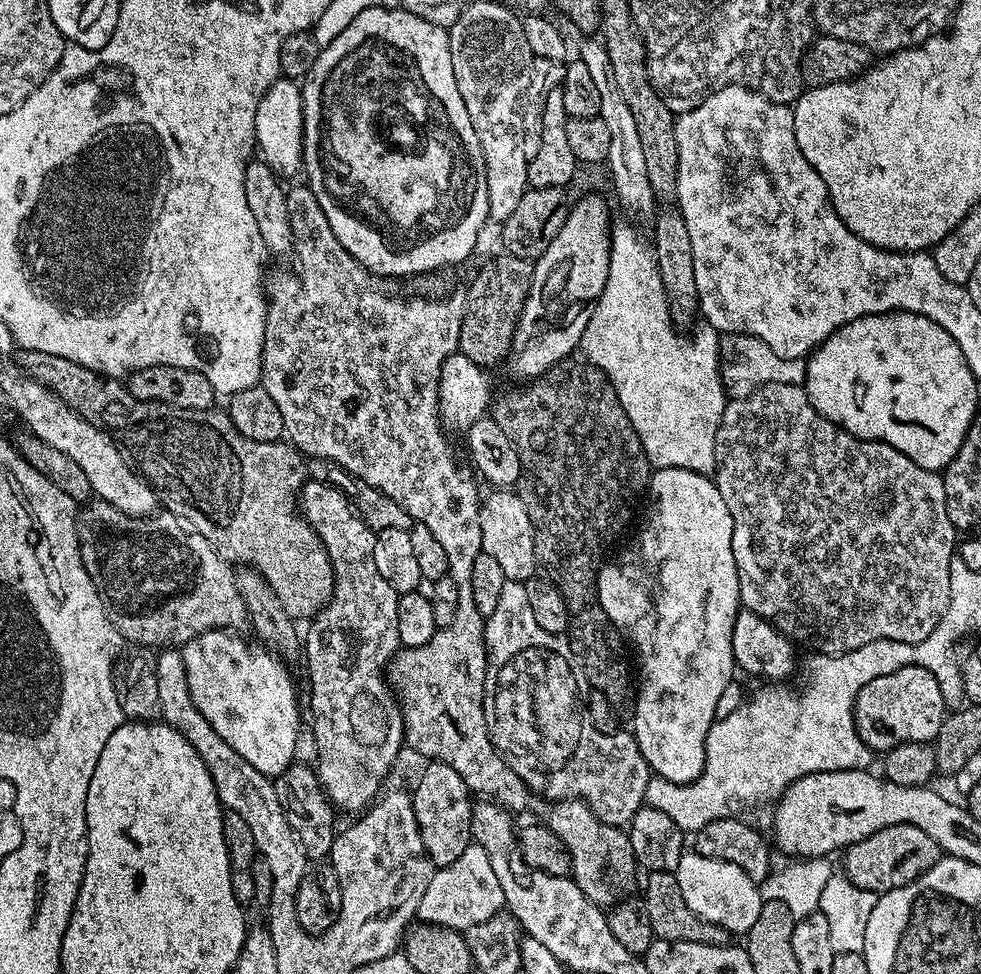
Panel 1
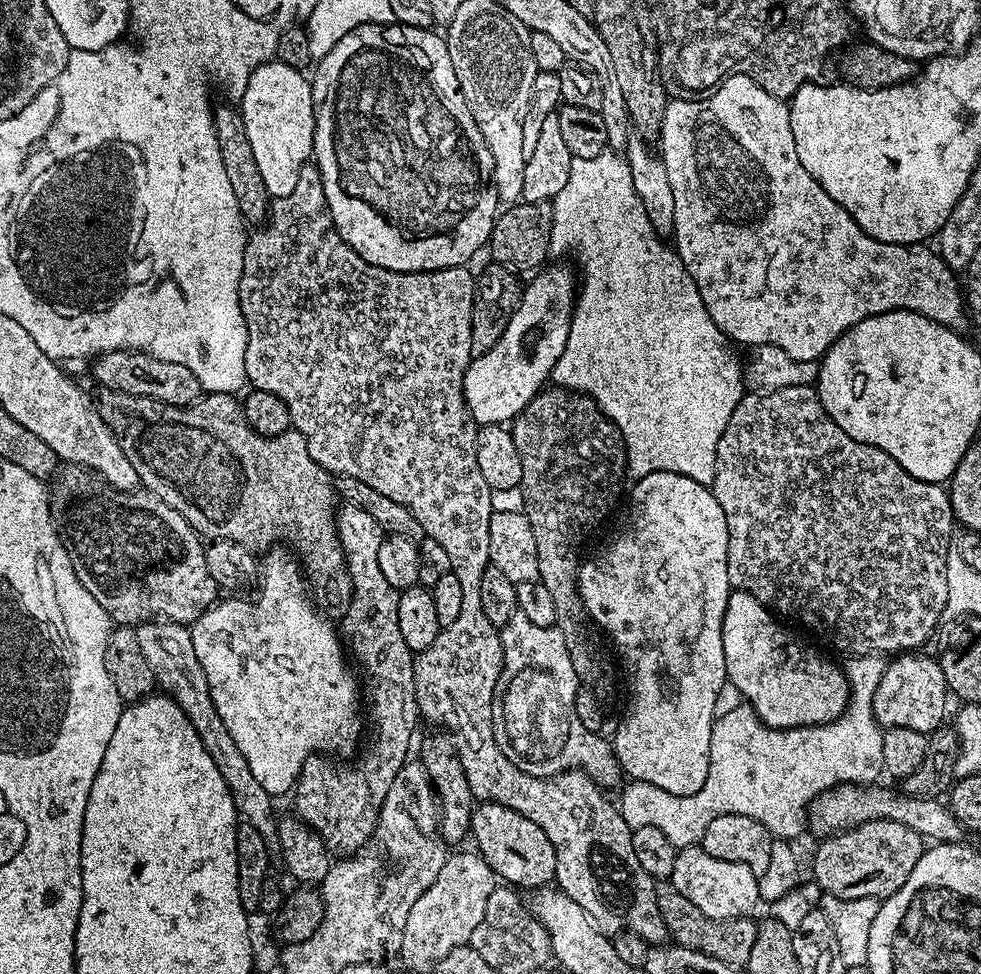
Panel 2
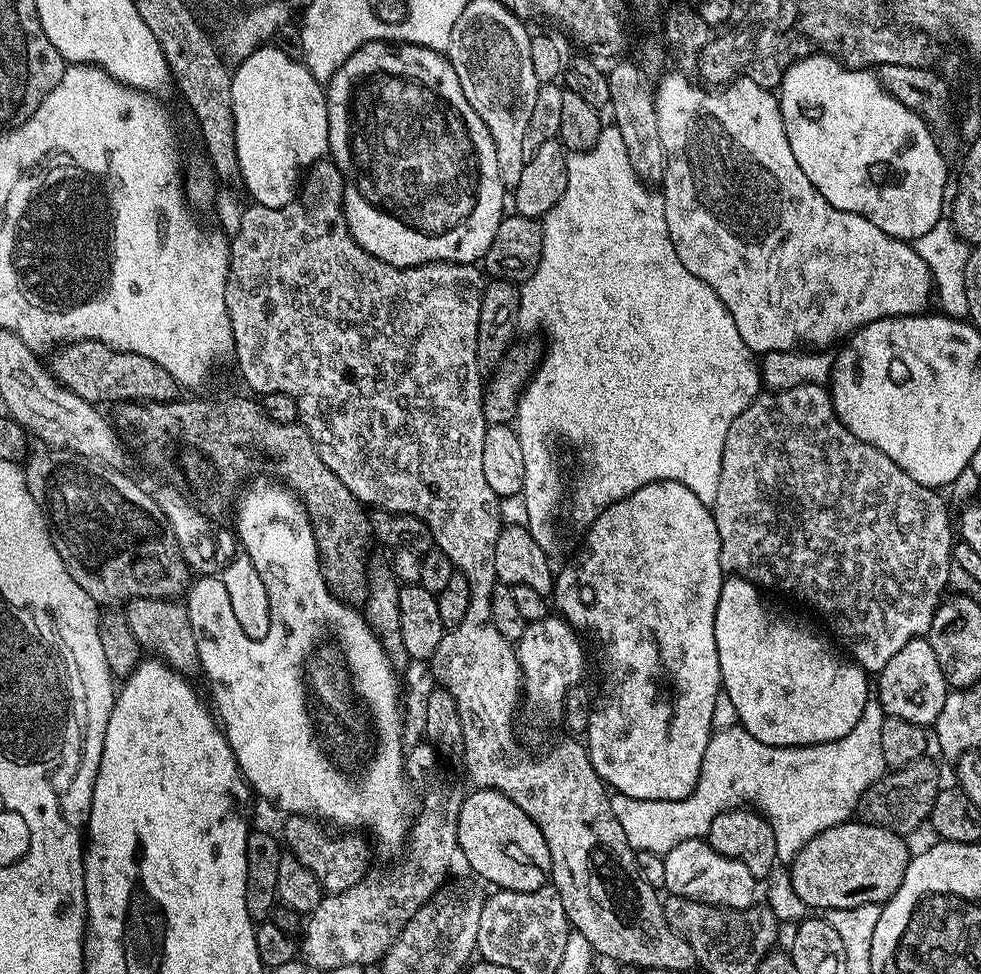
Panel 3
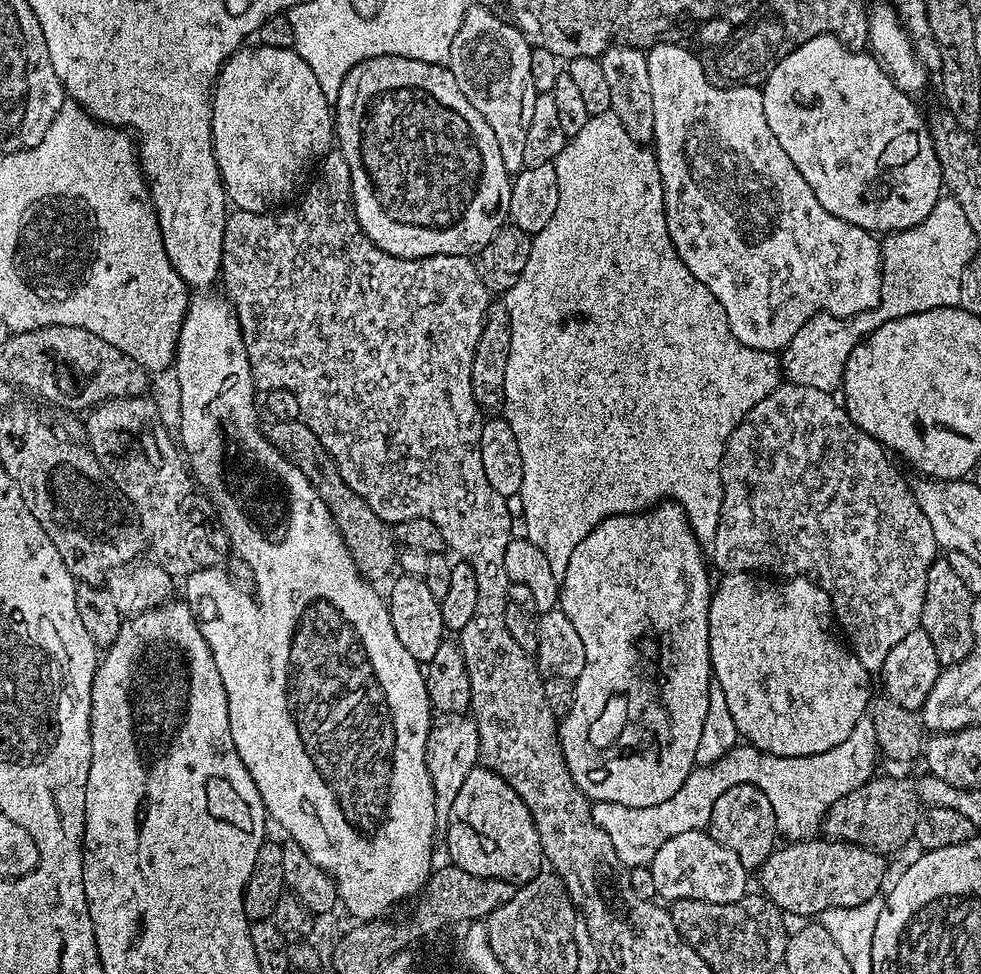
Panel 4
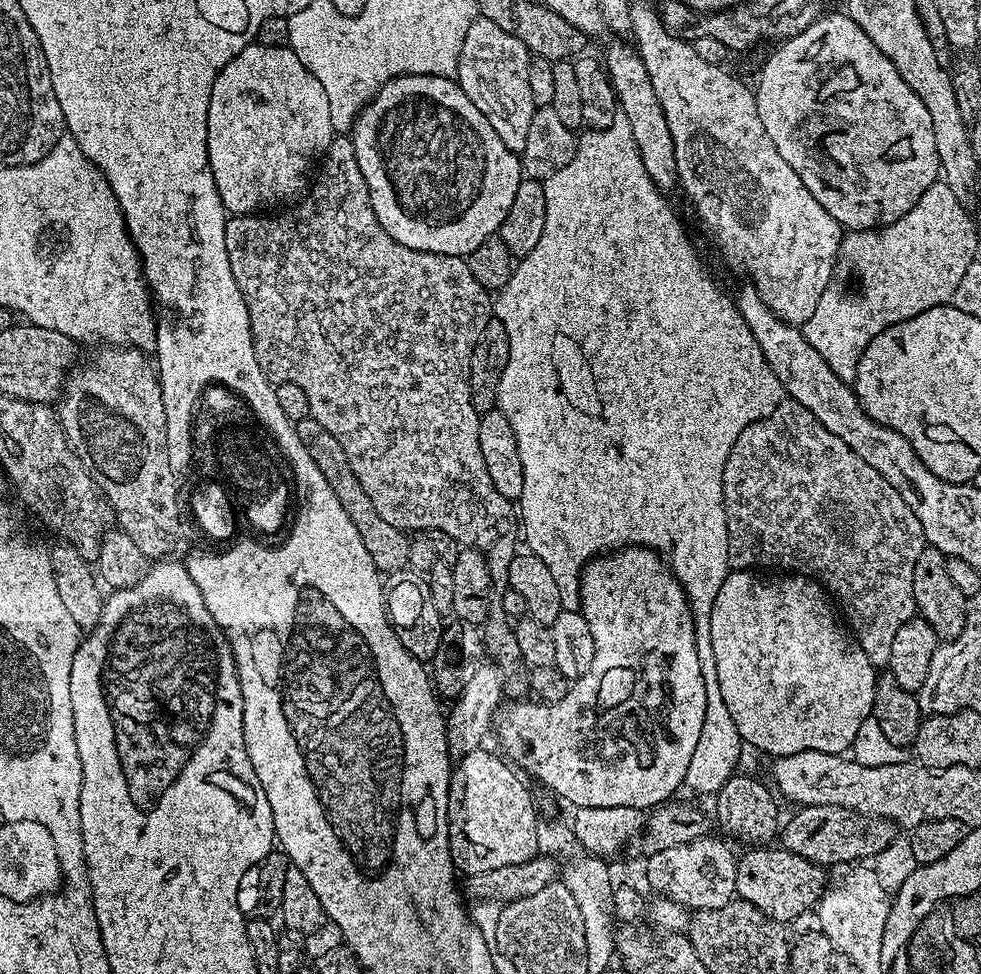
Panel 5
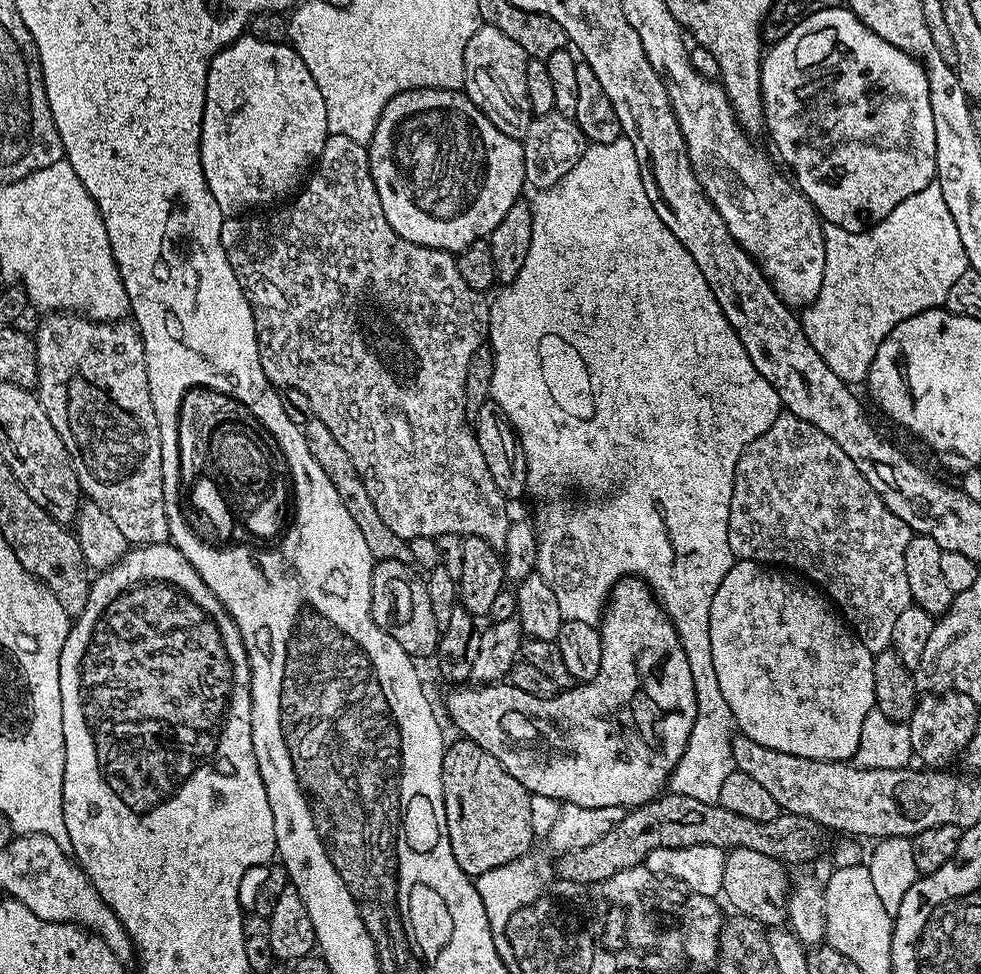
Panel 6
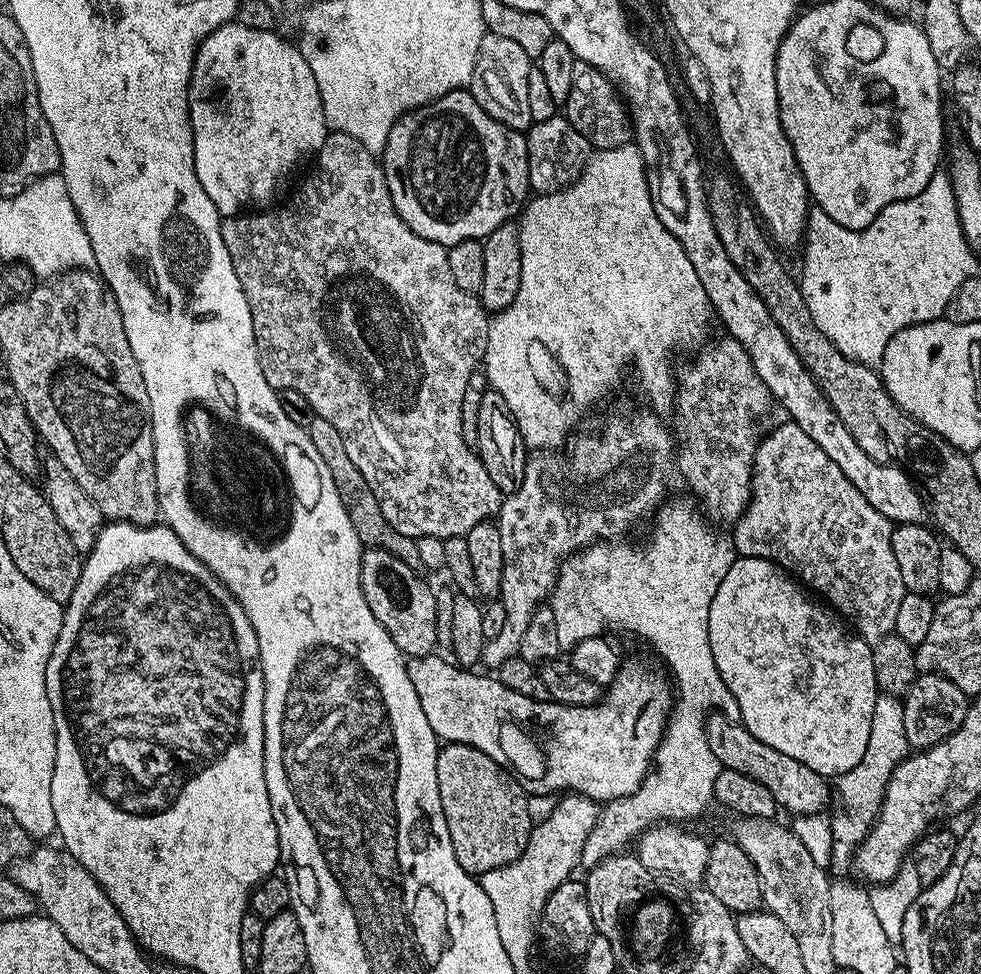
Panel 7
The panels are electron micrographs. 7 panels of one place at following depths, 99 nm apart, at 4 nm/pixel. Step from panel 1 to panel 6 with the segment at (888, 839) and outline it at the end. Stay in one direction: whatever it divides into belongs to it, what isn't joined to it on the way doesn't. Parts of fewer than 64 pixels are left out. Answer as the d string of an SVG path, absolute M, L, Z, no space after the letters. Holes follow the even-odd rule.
M731 849L724 857L722 870L722 896L736 907L735 911L741 916L748 916L765 926L780 926L786 920L786 897L790 891L789 881L784 881L785 865L779 860L770 858L766 854L758 854L758 850Z

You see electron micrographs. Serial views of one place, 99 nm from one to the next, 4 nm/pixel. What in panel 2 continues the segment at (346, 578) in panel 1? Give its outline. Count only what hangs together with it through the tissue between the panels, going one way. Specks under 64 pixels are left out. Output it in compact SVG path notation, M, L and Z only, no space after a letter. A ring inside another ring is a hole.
M351 502L345 503L343 507L339 509L336 513L336 529L338 530L338 538L342 542L342 550L346 554L346 566L350 570L350 582L352 583L352 601L350 602L350 610L346 610L346 614L342 617L342 636L346 641L347 647L356 655L356 660L358 663L364 667L364 672L368 675L368 684L366 680L366 700L372 703L372 716L370 712L370 724L376 727L376 745L368 752L368 757L365 758L364 764L360 764L357 768L348 768L345 772L336 772L336 768L332 764L327 764L325 757L320 754L313 754L308 757L308 761L302 766L300 771L300 776L296 779L294 785L294 793L296 792L296 812L295 815L299 819L303 820L308 827L313 828L320 837L324 840L324 846L328 849L329 853L335 854L340 858L347 858L360 851L365 844L368 843L368 839L374 834L376 829L376 823L380 817L380 807L382 802L386 798L386 790L390 790L390 782L394 782L394 774L398 774L400 767L405 764L409 759L408 747L412 744L412 735L416 732L416 723L421 723L422 717L420 714L420 707L416 701L416 691L414 690L414 666L412 661L414 659L414 654L406 646L406 641L402 638L402 629L398 627L398 598L400 597L400 592L397 589L390 586L390 582L386 582L386 578L382 575L382 569L378 567L378 546L382 546L382 542L385 538L385 531L380 527L380 523L374 517L365 510L361 508L358 504L353 504Z

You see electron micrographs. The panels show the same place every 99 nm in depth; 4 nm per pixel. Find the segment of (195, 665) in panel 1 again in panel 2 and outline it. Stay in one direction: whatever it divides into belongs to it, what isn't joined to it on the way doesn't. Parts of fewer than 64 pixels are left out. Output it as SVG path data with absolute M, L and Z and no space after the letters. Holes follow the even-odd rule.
M291 555L288 556L280 556L275 560L274 557L268 556L265 560L262 560L262 584L264 582L264 597L260 600L260 605L257 606L256 609L253 610L248 604L235 604L232 600L224 600L221 599L219 602L212 605L211 608L207 608L207 610L199 616L196 621L190 626L192 630L192 637L194 638L194 654L198 654L198 662L202 662L202 670L206 670L206 682L210 686L210 698L214 698L214 706L218 710L218 718L222 718L222 722L226 722L226 730L230 730L230 738L234 738L234 746L238 746L238 750L242 754L242 758L246 758L246 762L250 766L250 774L254 774L254 778L258 778L258 786L262 786L262 790L266 790L269 796L273 798L279 798L280 795L283 794L284 791L291 789L293 785L295 785L296 779L300 776L300 771L302 770L302 766L305 762L308 761L308 757L320 753L320 754L329 754L328 752L336 752L340 751L342 755L348 756L352 751L356 748L356 743L360 740L360 735L364 732L364 724L366 728L366 716L360 713L360 700L362 704L362 684L355 680L352 677L352 672L348 669L348 664L344 661L344 652L346 656L346 648L342 643L342 636L339 631L336 632L332 629L333 621L331 619L325 618L318 611L313 597L310 595L310 585L302 571L302 565L299 559L293 558Z

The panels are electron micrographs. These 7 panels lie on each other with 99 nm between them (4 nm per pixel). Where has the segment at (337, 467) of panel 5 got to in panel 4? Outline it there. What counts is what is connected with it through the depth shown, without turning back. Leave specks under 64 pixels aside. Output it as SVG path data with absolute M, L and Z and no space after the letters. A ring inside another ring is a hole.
M300 420L289 424L276 422L271 426L273 427L272 432L270 431L271 443L275 444L288 459L296 463L302 470L302 474L306 474L306 478L310 478L310 482L316 487L318 494L330 510L346 546L352 552L356 568L361 576L369 582L384 579L387 581L398 564L398 545L388 521L378 518L378 514L370 510L370 506L366 506L364 499L354 494L354 490L350 490L342 474L336 471L336 463L324 449L314 430L310 430L307 422Z

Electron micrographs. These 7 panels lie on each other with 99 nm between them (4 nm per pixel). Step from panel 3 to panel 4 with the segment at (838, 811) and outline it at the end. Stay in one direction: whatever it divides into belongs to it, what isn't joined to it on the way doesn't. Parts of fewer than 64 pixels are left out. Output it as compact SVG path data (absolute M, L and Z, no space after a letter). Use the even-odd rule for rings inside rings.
M865 714L862 719L854 726L850 738L822 754L813 756L789 756L787 760L782 756L775 756L769 752L763 752L752 747L747 742L737 743L735 748L731 748L718 762L693 767L692 772L682 782L682 786L666 802L658 802L658 806L622 806L618 802L595 801L592 806L592 817L594 822L602 830L606 830L606 838L614 842L614 850L618 853L618 858L623 862L624 867L631 870L634 868L643 868L651 865L654 854L670 842L670 838L678 838L678 834L687 832L698 832L707 829L710 822L710 814L714 810L714 802L730 790L730 786L758 786L766 798L770 798L770 806L774 806L776 811L776 831L785 841L795 842L797 840L807 840L815 837L821 831L824 823L824 815L838 802L838 798L846 798L850 790L862 786L868 780L873 779L877 771L876 758L878 751L876 745L876 734L874 732L874 722L871 715Z

